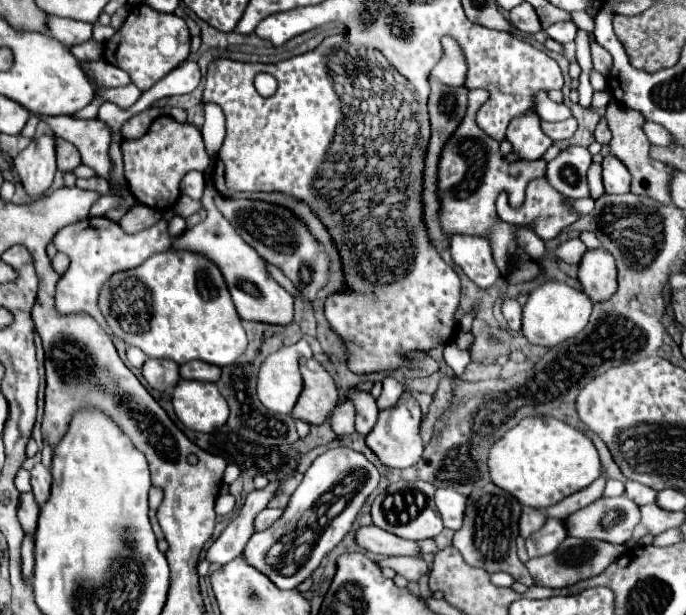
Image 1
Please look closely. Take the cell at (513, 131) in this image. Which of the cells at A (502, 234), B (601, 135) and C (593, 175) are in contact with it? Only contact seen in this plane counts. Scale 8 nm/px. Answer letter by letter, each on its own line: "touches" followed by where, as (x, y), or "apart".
A: touches (531, 160)
B: apart
C: apart

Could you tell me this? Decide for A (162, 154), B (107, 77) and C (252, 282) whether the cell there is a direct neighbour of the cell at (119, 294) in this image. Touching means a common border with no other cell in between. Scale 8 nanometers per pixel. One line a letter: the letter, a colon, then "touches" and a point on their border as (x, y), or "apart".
A: apart
B: apart
C: touches (220, 273)

